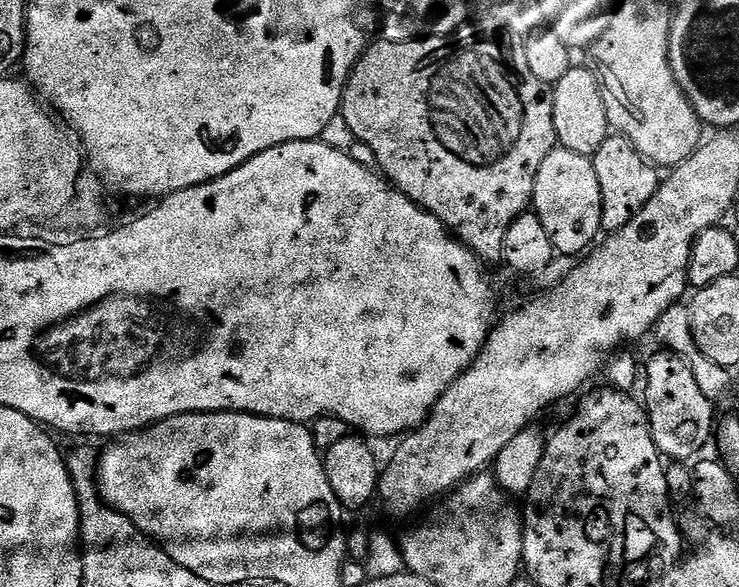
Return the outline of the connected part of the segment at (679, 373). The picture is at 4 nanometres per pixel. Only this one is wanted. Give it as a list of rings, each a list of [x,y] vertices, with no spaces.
[[[669,350],[658,352],[660,353],[657,356],[649,358],[648,369],[645,372],[643,369],[642,372],[642,384],[644,380],[642,400],[648,414],[648,428],[652,431],[656,449],[661,457],[669,461],[670,459],[695,461],[701,455],[699,452],[707,446],[708,439],[711,441],[714,436],[713,401],[702,394],[697,379],[694,378],[690,366],[683,357]]]

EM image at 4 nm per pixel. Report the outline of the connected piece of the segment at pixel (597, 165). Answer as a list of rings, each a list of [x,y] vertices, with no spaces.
[[[612,134],[591,157],[594,170],[598,174],[598,186],[602,186],[602,228],[605,233],[619,231],[654,198],[661,177],[656,176],[657,169],[645,160],[642,154],[622,135]]]

